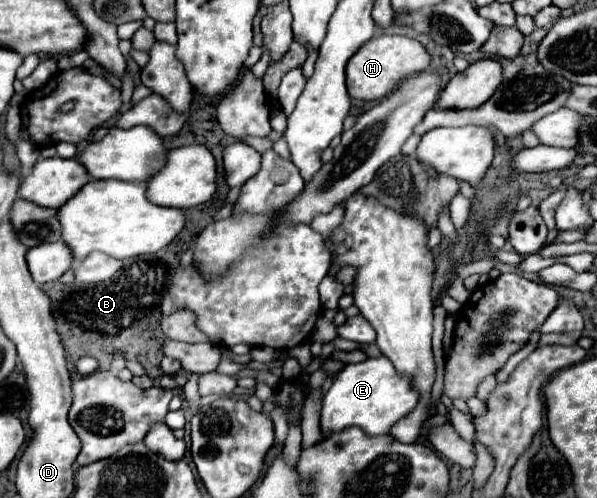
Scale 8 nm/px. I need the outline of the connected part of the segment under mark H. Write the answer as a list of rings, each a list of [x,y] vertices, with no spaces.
[[[397,34],[373,36],[347,62],[345,74],[347,74],[349,96],[359,100],[381,100],[401,80],[405,80],[411,74],[427,70],[427,66],[429,66],[429,54],[421,42],[407,36],[397,36]]]

